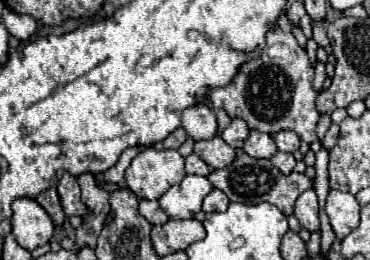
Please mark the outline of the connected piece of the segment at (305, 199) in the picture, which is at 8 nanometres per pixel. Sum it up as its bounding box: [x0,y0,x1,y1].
[295,188,319,232]

